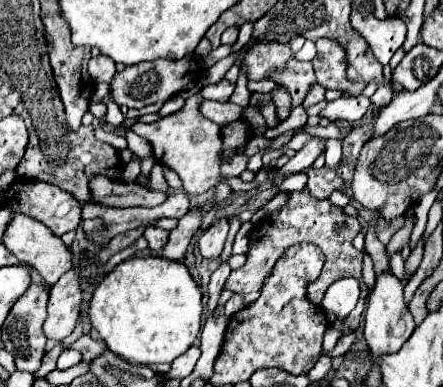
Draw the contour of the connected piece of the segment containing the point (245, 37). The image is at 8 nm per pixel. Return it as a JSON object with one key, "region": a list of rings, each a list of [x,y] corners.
{"region":[[[243,24],[241,28],[239,28],[239,40],[231,46],[231,52],[239,52],[239,50],[243,50],[249,42],[251,42],[251,24]]]}

